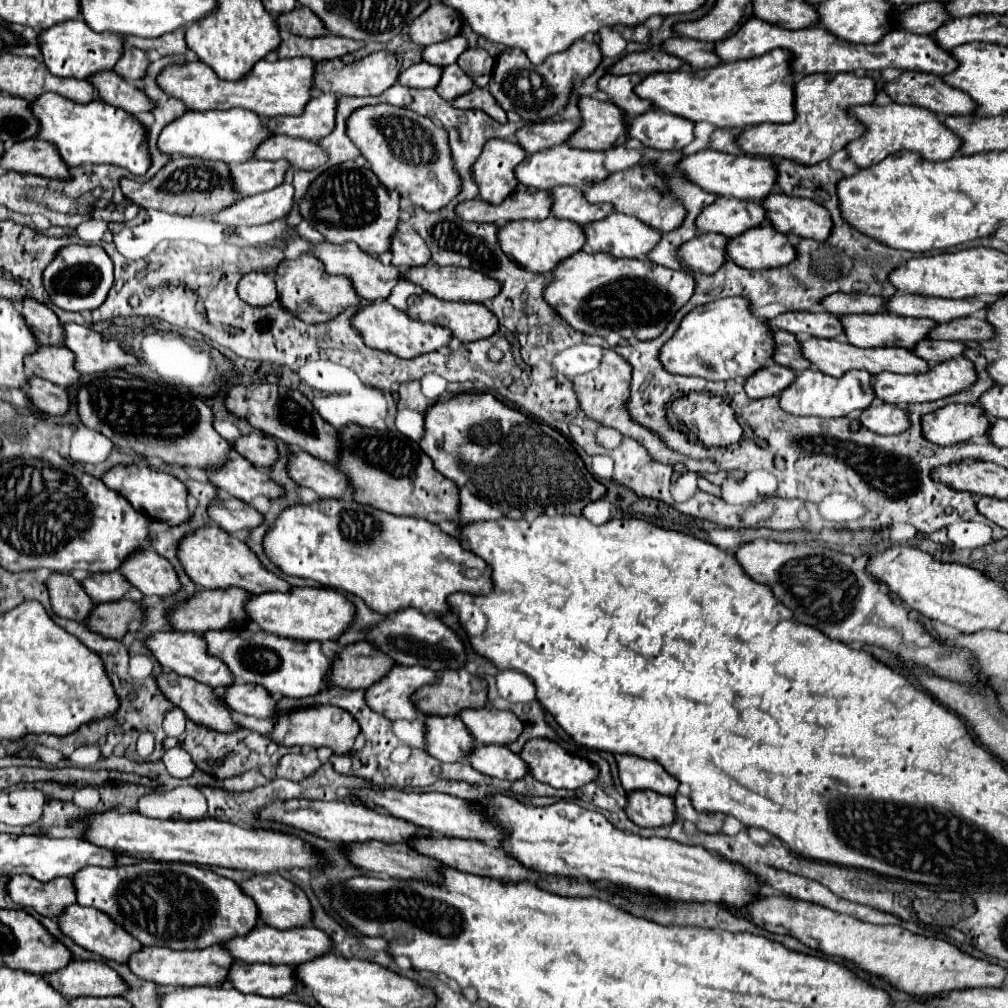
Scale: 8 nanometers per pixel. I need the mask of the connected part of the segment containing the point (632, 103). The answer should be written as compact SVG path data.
M606 73L598 81L598 89L604 91L612 99L612 103L616 107L620 107L624 113L636 117L636 115L642 115L648 109L652 109L650 101L644 101L634 93L634 85L640 79L642 79L640 75L612 75L612 73Z

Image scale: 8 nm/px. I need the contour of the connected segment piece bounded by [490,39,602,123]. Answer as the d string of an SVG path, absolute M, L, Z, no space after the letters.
M584 39L572 43L562 53L550 55L542 65L534 65L520 49L506 49L500 53L492 79L496 87L490 87L494 99L502 105L504 111L516 111L524 121L538 123L554 117L568 101L568 93L574 87L574 79L586 79L602 61L600 47Z

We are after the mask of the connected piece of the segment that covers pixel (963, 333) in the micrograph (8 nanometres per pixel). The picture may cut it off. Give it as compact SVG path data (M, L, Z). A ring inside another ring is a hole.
M978 315L952 319L948 323L940 323L932 329L932 335L928 339L944 339L944 341L980 341L990 339L994 335L994 329Z

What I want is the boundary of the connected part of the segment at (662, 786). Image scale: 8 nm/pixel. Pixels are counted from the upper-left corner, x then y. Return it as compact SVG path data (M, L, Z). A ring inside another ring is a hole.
M616 755L618 769L620 769L620 781L626 793L632 791L656 791L662 795L674 797L678 793L676 779L664 771L664 767L656 761L638 759L634 755Z

